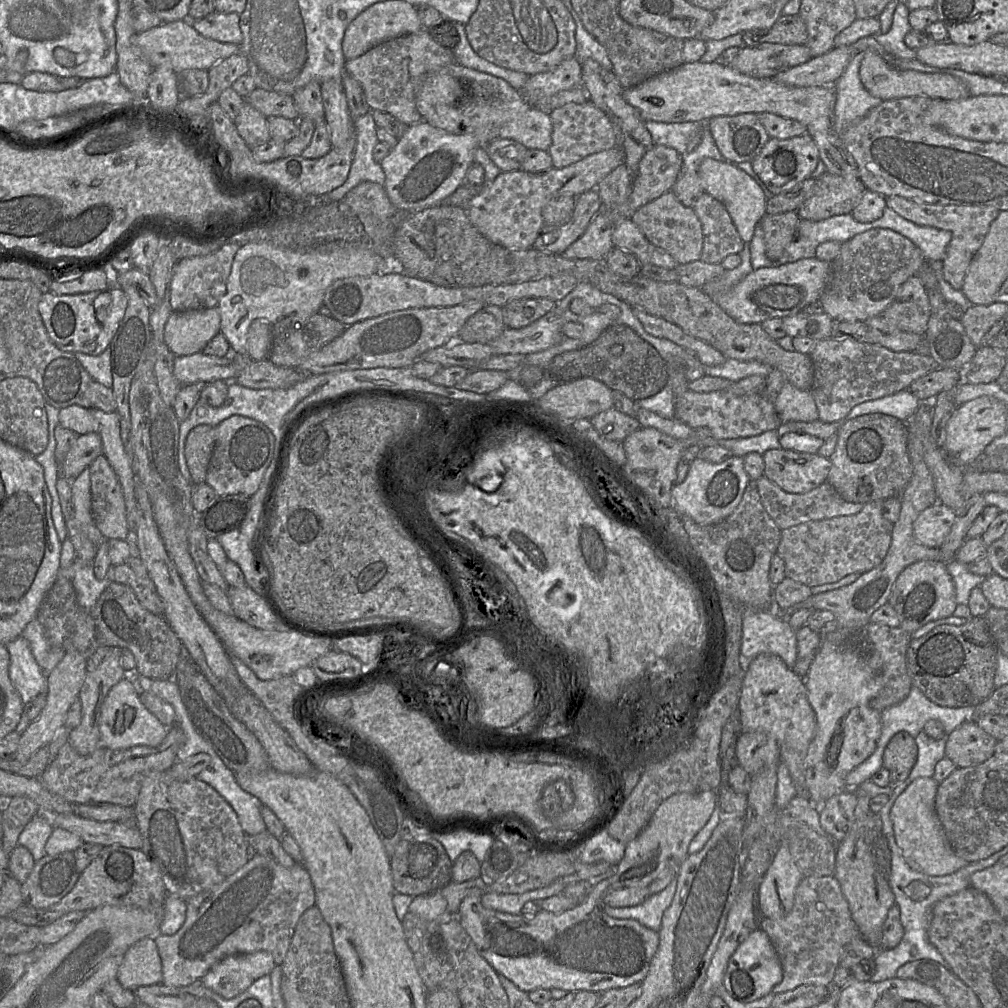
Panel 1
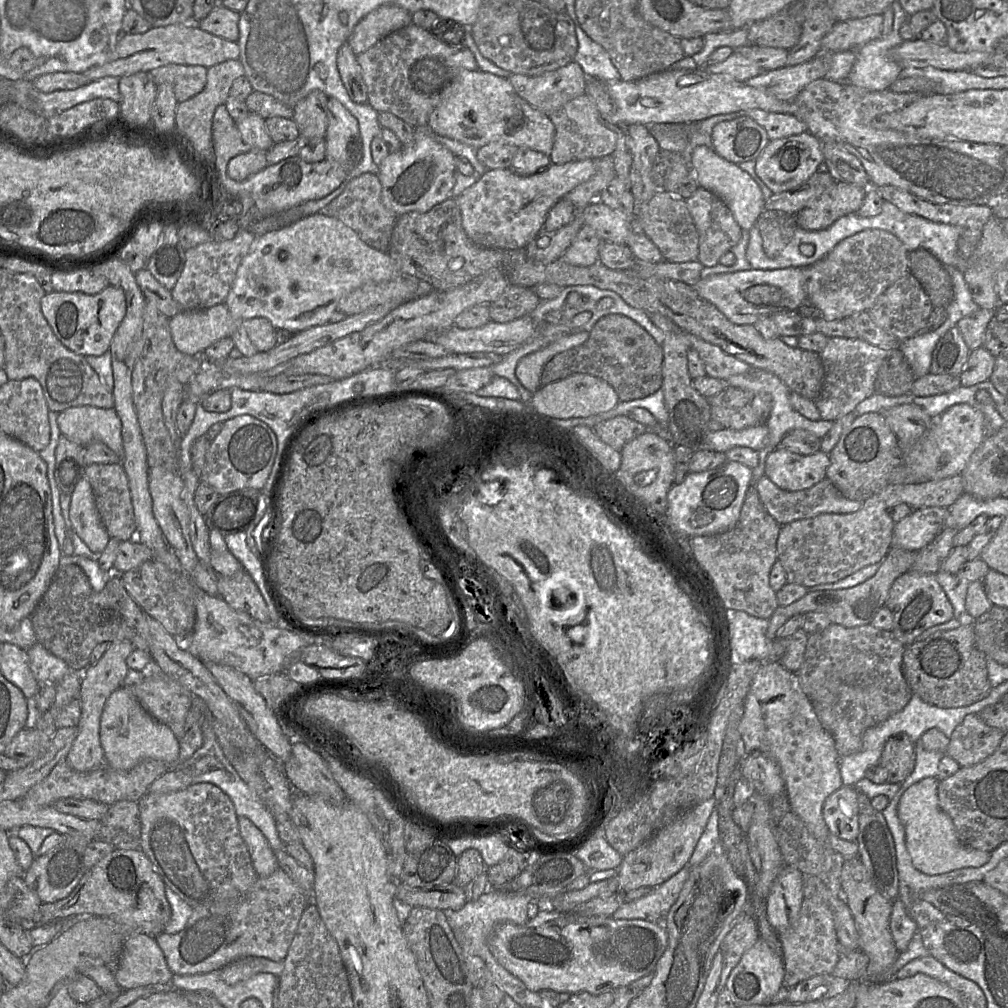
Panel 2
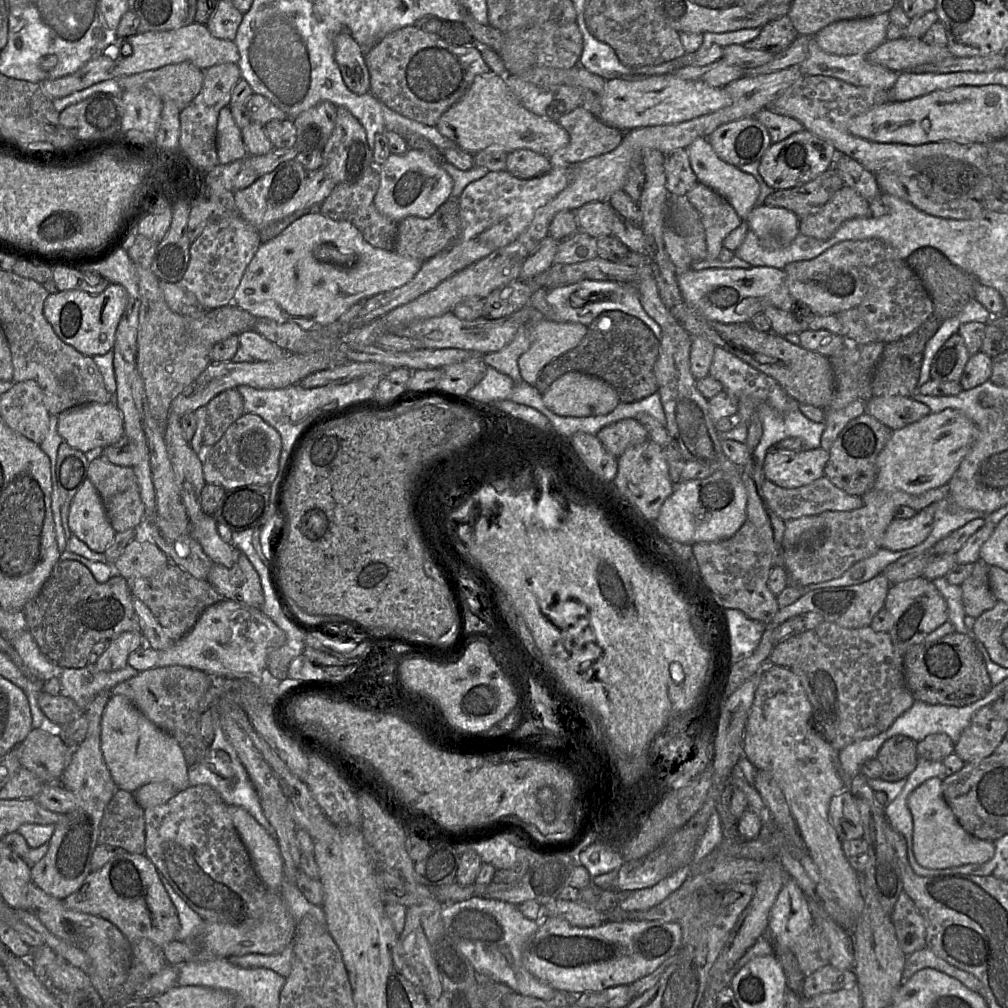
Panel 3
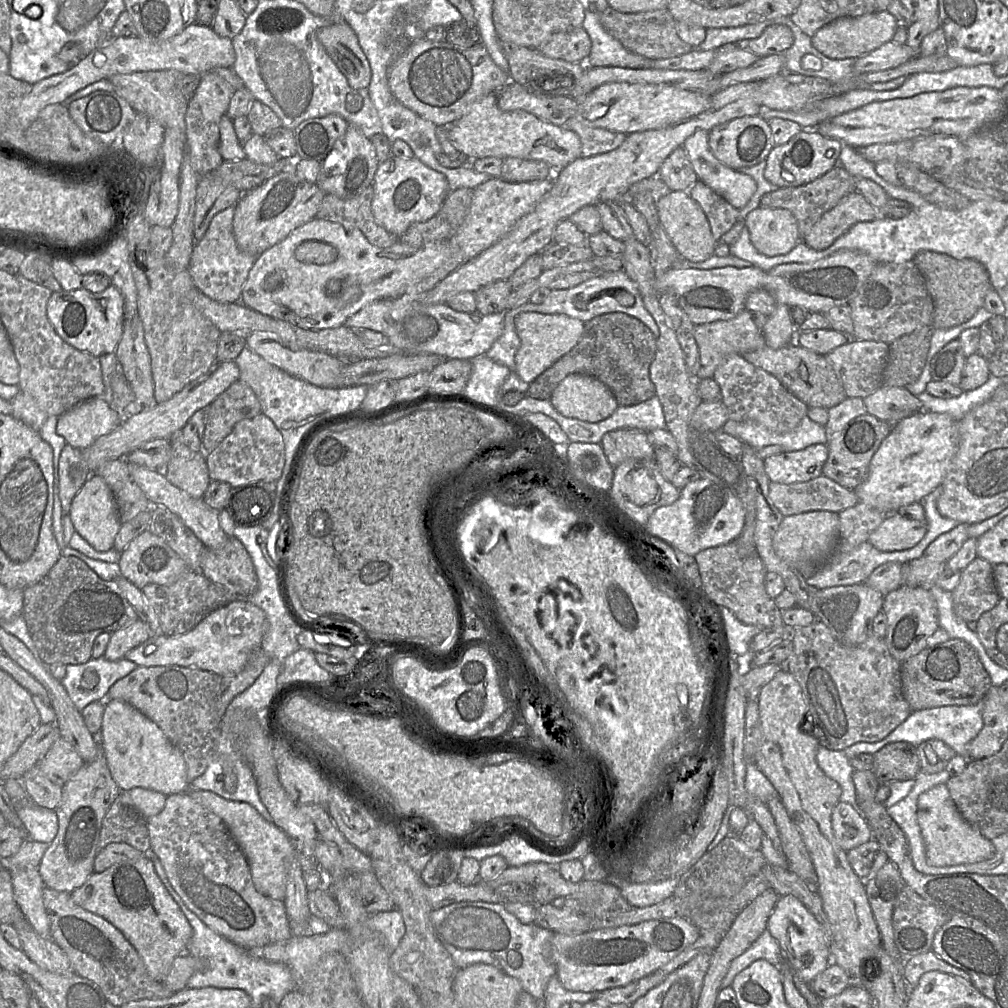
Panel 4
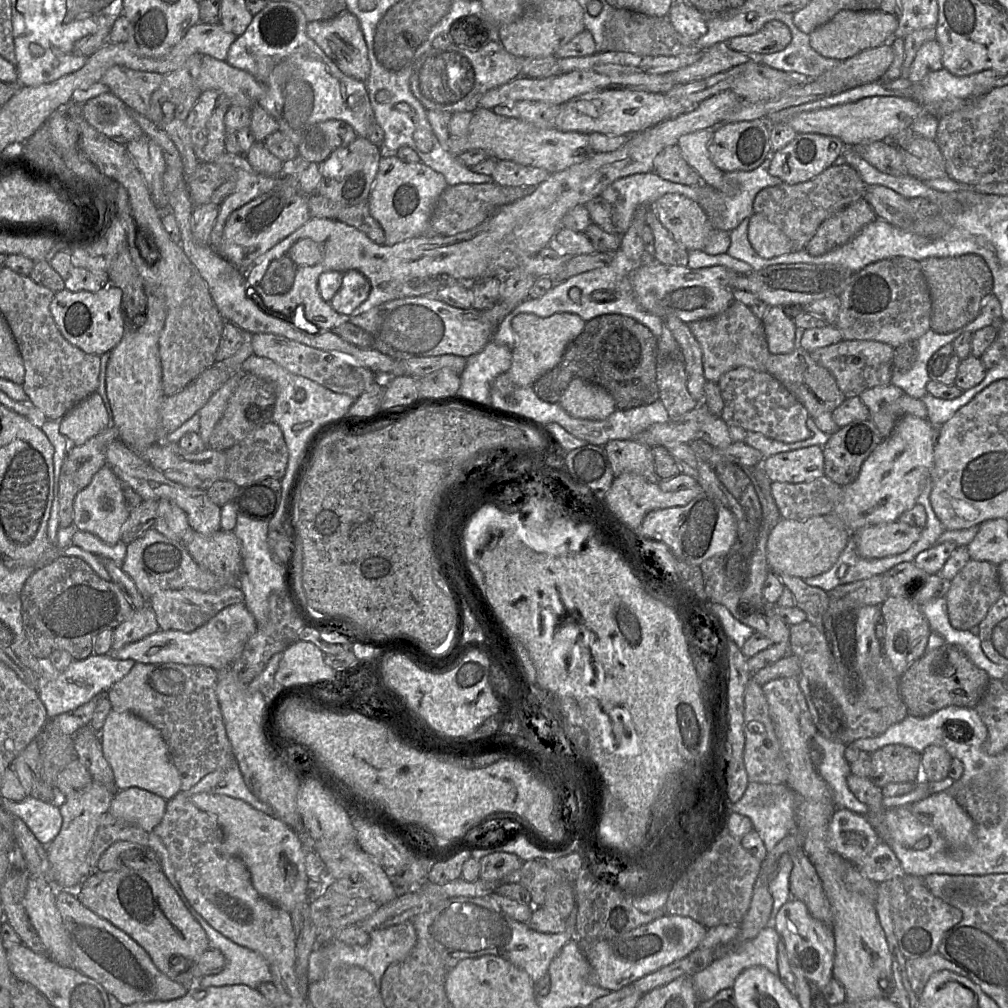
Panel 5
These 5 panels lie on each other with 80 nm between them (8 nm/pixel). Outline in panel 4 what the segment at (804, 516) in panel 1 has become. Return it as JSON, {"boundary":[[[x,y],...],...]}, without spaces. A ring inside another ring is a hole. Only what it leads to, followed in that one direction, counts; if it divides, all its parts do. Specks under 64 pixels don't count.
{"boundary":[[[824,475],[800,483],[770,482],[769,497],[783,516],[811,511],[839,513],[859,502],[854,490],[845,488]]]}

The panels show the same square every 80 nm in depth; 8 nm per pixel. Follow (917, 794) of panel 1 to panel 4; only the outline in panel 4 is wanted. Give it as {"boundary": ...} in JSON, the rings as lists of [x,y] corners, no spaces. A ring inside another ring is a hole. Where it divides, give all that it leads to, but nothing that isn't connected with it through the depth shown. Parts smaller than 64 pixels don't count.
{"boundary":[[[945,784],[936,785],[919,796],[916,814],[930,865],[944,867],[970,864],[993,856],[991,840],[982,836],[962,817]]]}

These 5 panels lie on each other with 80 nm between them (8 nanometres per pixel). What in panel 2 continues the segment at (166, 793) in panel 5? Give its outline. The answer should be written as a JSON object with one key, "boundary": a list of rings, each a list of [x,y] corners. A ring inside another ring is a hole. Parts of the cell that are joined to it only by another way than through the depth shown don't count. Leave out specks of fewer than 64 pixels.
{"boundary":[[[122,685],[107,699],[100,719],[100,742],[106,763],[116,770],[127,771],[144,759],[157,759],[168,764],[179,762],[179,741],[172,730],[151,716],[136,699],[130,687]]]}

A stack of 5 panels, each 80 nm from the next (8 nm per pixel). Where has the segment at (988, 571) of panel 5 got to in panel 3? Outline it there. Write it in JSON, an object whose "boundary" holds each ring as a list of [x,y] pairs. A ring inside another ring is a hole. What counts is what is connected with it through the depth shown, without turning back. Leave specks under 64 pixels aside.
{"boundary":[[[979,559],[974,563],[970,576],[961,584],[965,614],[975,619],[998,602],[990,588],[989,567]]]}

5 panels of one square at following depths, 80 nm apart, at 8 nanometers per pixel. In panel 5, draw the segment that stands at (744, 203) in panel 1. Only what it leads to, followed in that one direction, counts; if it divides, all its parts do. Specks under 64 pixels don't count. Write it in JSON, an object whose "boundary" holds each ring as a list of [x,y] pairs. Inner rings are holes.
{"boundary":[[[716,127],[697,130],[681,136],[677,145],[684,159],[696,170],[704,182],[727,196],[736,196],[741,189],[738,184],[727,181],[724,172],[711,161],[708,144]]]}

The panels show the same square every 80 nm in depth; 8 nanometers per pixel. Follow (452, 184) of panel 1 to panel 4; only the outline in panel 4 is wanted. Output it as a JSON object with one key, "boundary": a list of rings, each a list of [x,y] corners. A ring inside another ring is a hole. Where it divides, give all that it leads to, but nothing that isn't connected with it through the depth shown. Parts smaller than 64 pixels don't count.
{"boundary":[[[393,155],[376,170],[371,211],[377,224],[399,238],[412,223],[425,222],[437,215],[448,193],[448,181],[442,173],[427,167],[416,157]]]}

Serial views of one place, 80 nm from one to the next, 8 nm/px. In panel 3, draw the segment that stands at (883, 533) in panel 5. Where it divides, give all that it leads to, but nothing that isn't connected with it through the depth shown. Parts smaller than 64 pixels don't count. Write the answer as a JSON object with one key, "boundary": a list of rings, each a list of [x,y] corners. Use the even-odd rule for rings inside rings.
{"boundary":[[[931,504],[911,518],[894,518],[884,533],[882,548],[898,551],[921,544],[933,529],[935,510],[936,504]]]}

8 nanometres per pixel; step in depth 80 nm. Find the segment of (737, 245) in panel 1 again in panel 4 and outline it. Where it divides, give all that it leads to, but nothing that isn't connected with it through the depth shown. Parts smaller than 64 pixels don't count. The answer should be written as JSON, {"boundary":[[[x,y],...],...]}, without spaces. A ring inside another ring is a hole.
{"boundary":[[[699,180],[689,188],[688,194],[705,213],[716,243],[720,242],[722,236],[737,223],[739,210]]]}

